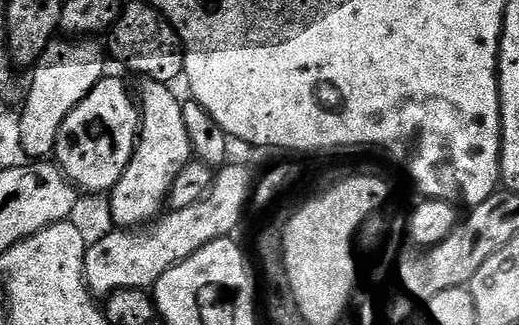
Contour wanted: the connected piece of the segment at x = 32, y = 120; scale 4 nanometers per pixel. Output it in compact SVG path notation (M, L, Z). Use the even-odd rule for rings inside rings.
M56 39L51 41L30 70L30 73L32 72L31 86L28 89L26 86L25 96L22 98L22 101L24 100L23 110L19 113L19 145L23 148L24 155L27 156L24 158L47 159L54 154L57 131L61 131L61 123L65 123L69 111L73 111L73 107L77 107L77 103L81 103L81 99L85 99L85 95L89 95L89 91L93 91L93 87L105 76L105 69L103 69L105 49L100 42L99 46L95 41L98 40Z

